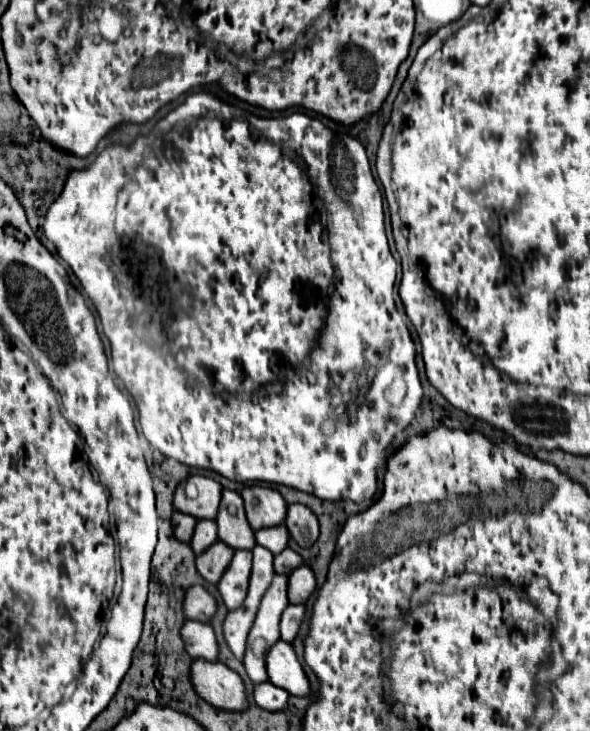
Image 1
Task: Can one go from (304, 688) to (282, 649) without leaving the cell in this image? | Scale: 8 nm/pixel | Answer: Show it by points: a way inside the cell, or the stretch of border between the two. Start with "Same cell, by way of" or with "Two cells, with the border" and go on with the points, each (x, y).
Same cell, by way of (288, 655)

